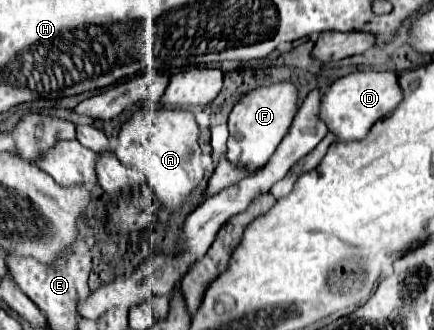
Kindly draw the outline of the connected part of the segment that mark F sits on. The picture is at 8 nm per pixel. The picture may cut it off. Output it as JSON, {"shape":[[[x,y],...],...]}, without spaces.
{"shape":[[[272,83],[266,87],[256,87],[242,95],[242,99],[234,105],[228,119],[228,153],[226,157],[240,167],[264,167],[268,159],[274,155],[280,141],[288,135],[292,119],[298,111],[298,89],[288,83]]]}

